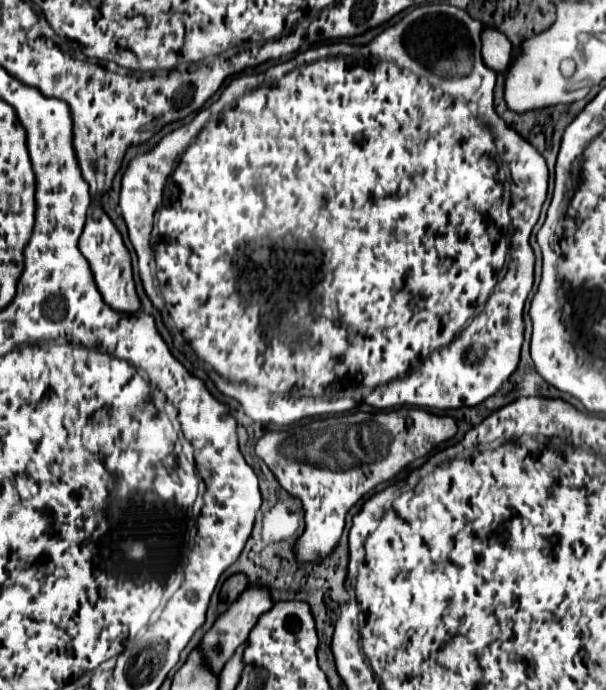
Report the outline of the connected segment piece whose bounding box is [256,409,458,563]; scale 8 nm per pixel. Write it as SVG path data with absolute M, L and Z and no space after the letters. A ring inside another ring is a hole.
M400 409L390 413L350 413L344 417L318 419L308 425L296 425L288 431L268 431L256 443L256 455L270 467L280 487L286 493L300 499L304 507L304 533L292 545L292 551L300 563L322 563L338 545L348 511L368 493L374 491L382 481L390 481L414 459L426 457L436 445L452 439L458 425L452 417L434 415L422 409Z

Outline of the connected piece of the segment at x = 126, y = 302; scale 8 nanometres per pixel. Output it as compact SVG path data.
M88 219L78 241L78 249L90 263L90 269L94 273L94 281L98 285L98 291L102 293L102 299L116 311L122 311L122 313L138 311L140 299L136 295L136 287L132 279L130 253L122 243L122 237L116 225L110 219Z

